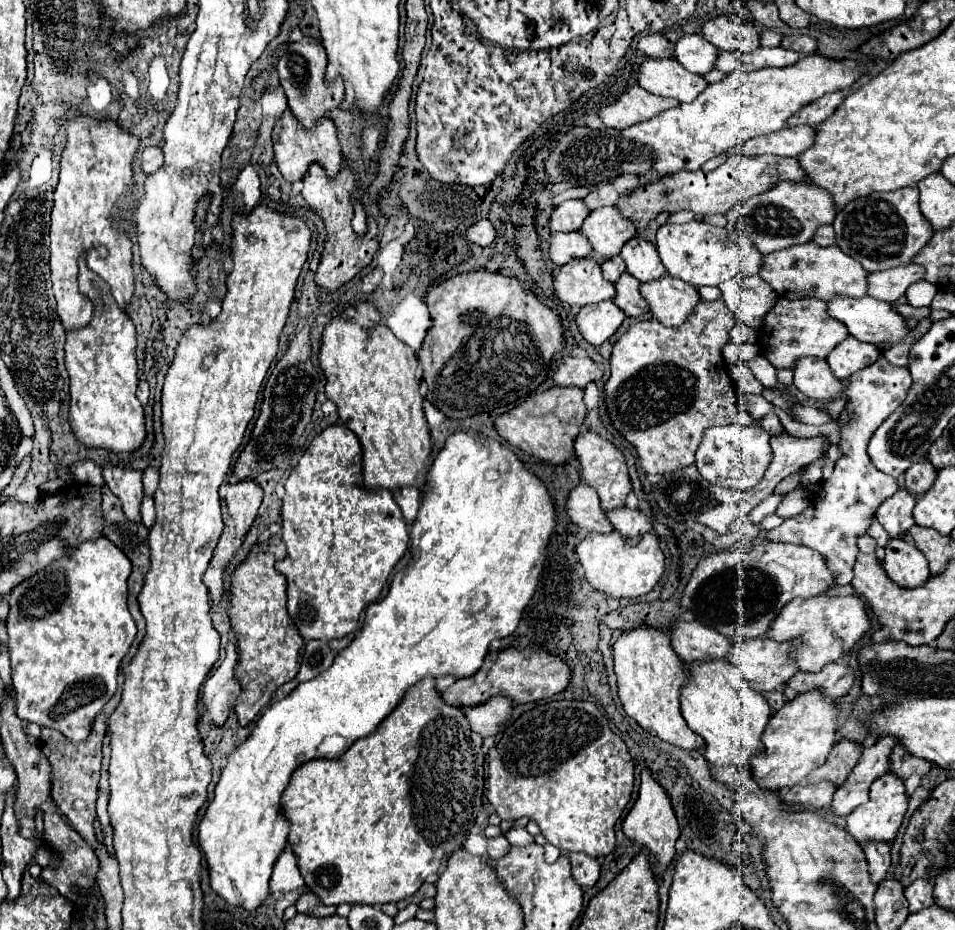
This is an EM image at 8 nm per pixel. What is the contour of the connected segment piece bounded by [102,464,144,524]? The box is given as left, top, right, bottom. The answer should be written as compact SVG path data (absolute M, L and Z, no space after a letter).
M106 464L102 472L108 488L120 498L124 516L132 524L142 524L142 516L140 516L140 504L144 498L142 472L132 468L116 468L112 464Z

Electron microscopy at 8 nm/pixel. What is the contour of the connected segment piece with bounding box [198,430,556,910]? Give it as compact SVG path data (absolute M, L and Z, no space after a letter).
M476 430L454 432L454 434L448 436L444 448L438 452L438 456L436 456L436 460L432 464L432 470L428 472L428 480L426 482L428 482L426 484L428 490L426 490L426 494L422 498L422 504L420 504L420 510L418 510L418 518L416 518L416 522L412 526L412 532L410 532L412 560L408 562L406 568L402 568L398 574L394 574L394 580L390 584L386 598L368 606L362 630L356 634L354 642L336 656L336 660L330 666L330 670L322 672L320 676L316 676L316 678L312 678L308 682L298 684L284 700L274 702L262 714L262 718L256 722L250 738L234 754L228 756L228 762L226 762L226 766L224 766L224 770L220 774L220 780L218 780L218 784L214 788L214 800L208 806L208 810L206 810L206 814L204 814L202 822L200 822L198 842L200 842L200 846L202 846L204 854L206 854L206 860L208 860L212 890L218 896L222 896L232 906L242 906L246 910L254 910L266 900L266 896L270 892L268 890L268 882L270 882L272 866L274 866L276 858L280 856L280 852L288 844L290 822L288 822L288 818L282 812L280 798L282 798L282 792L286 790L286 786L290 782L292 772L298 766L302 766L304 762L314 760L314 758L338 758L338 756L342 756L350 748L350 744L354 744L358 738L364 738L364 736L372 734L376 730L376 726L396 708L396 704L400 704L400 700L404 698L404 692L408 692L408 688L412 688L412 684L420 682L422 678L426 678L426 676L434 676L436 678L436 676L444 676L444 674L452 674L456 678L472 676L484 664L484 658L488 654L490 642L506 638L518 628L522 612L524 612L524 608L528 606L528 602L532 600L532 596L534 596L534 592L538 588L538 576L540 576L540 572L544 568L548 544L550 544L552 536L556 534L556 506L554 506L554 498L548 494L546 484L534 472L530 472L526 468L526 464L510 448L506 448L504 444L500 444L494 438L478 434Z

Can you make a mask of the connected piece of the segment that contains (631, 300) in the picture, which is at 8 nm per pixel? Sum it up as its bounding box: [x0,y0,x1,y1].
[614,272,648,318]

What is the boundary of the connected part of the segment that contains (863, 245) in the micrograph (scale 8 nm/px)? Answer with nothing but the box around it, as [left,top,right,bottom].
[834,186,934,272]

